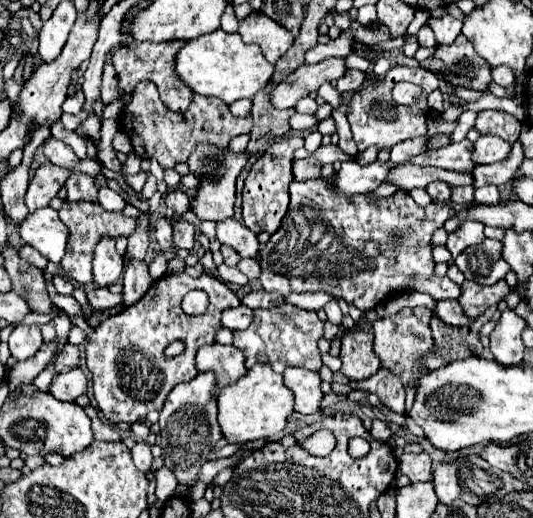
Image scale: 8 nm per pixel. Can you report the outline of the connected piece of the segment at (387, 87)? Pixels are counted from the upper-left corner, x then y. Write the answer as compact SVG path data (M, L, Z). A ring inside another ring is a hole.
M397 65L393 67L385 77L375 79L369 83L365 89L357 91L347 107L347 119L351 123L353 139L359 147L359 151L365 151L367 147L375 145L377 149L391 149L395 143L405 141L405 139L415 139L427 135L427 121L429 121L429 109L427 109L427 97L431 91L439 87L439 73L425 71L423 67L407 67L407 65ZM399 81L411 81L423 87L423 95L415 105L397 105L391 99L391 89Z

